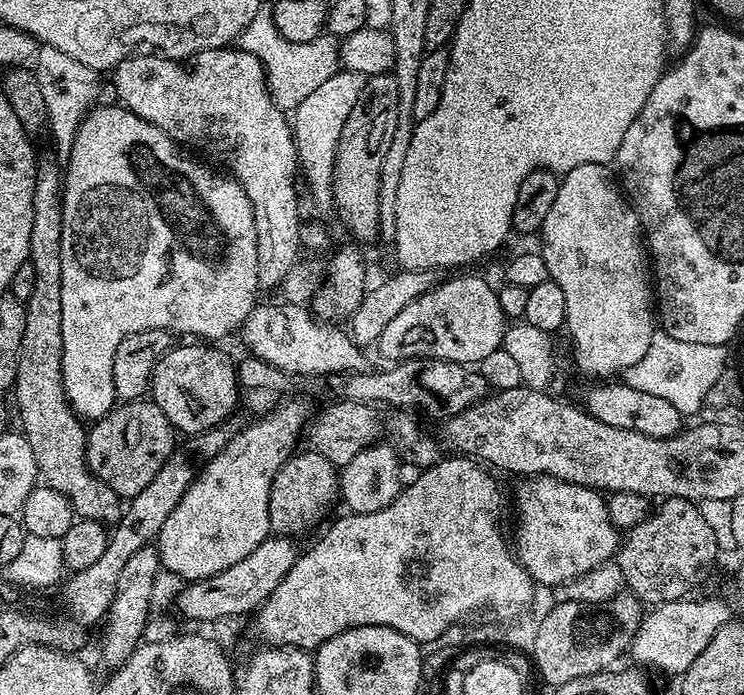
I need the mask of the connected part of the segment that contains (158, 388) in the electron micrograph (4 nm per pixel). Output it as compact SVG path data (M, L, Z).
M208 342L184 343L188 344L177 343L169 348L154 366L150 399L166 414L177 433L190 437L229 419L235 413L232 411L240 400L242 387L237 380L237 365L220 346Z

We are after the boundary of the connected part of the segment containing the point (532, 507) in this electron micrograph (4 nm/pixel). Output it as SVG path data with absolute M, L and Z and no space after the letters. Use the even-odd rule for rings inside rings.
M533 476L531 478L524 478L519 481L520 484L516 488L516 500L514 496L514 508L516 504L516 540L514 536L514 551L520 565L530 573L533 581L537 585L545 584L548 590L555 590L559 584L570 582L574 578L578 578L582 574L586 574L590 570L594 570L598 566L609 563L615 557L621 543L621 537L618 535L618 529L612 524L610 514L608 513L607 499L597 489L587 488L581 484L571 484L565 480L555 480L552 476Z

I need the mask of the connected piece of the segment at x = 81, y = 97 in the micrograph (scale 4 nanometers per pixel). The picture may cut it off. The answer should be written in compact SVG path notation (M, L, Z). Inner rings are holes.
M49 44L41 45L37 49L32 64L33 72L38 78L38 86L41 87L42 98L45 99L48 134L54 142L55 159L62 164L69 160L70 151L73 150L74 138L78 126L84 120L88 111L101 99L103 75L93 67L83 65L82 62L66 54L65 51L57 50Z

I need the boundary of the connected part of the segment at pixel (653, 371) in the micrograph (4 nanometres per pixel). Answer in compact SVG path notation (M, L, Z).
M662 330L651 338L646 354L634 366L624 369L623 383L648 394L657 395L678 407L681 415L696 415L703 409L704 399L728 366L728 351L725 345L714 346L702 343L681 342Z

